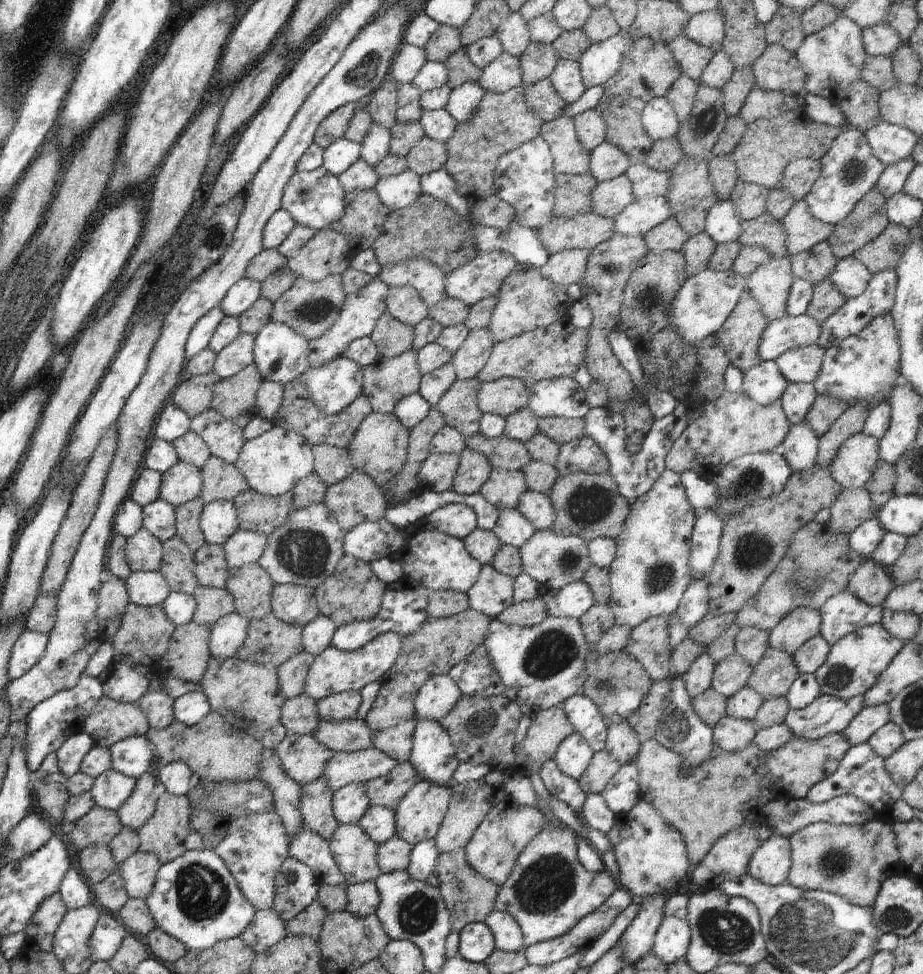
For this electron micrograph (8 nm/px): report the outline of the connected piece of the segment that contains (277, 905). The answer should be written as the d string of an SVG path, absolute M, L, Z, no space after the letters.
M289 856L276 873L273 908L287 922L317 900L320 882L311 868Z

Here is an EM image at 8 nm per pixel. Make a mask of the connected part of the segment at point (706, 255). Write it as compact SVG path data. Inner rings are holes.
M705 230L696 236L689 237L680 250L686 259L685 267L688 278L707 269L708 261L715 248L715 242Z

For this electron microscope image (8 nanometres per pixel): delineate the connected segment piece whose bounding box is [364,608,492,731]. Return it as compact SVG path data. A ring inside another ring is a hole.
M470 608L444 618L428 615L418 630L401 637L398 658L386 676L380 680L379 695L365 716L364 722L368 728L372 731L386 730L402 721L416 718L413 702L420 688L434 675L448 675L452 667L461 660L466 660L476 647L482 645L491 620L489 616Z

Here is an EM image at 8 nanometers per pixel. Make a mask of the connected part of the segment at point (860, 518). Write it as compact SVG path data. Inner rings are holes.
M865 487L842 488L841 493L828 511L828 528L843 535L849 535L860 524L874 519L876 515L871 503L871 496Z

